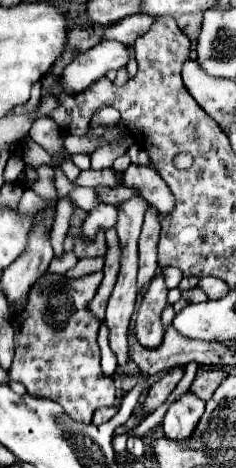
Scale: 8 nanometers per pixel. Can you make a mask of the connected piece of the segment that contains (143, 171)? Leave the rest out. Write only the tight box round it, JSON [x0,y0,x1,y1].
[122,165,174,213]

